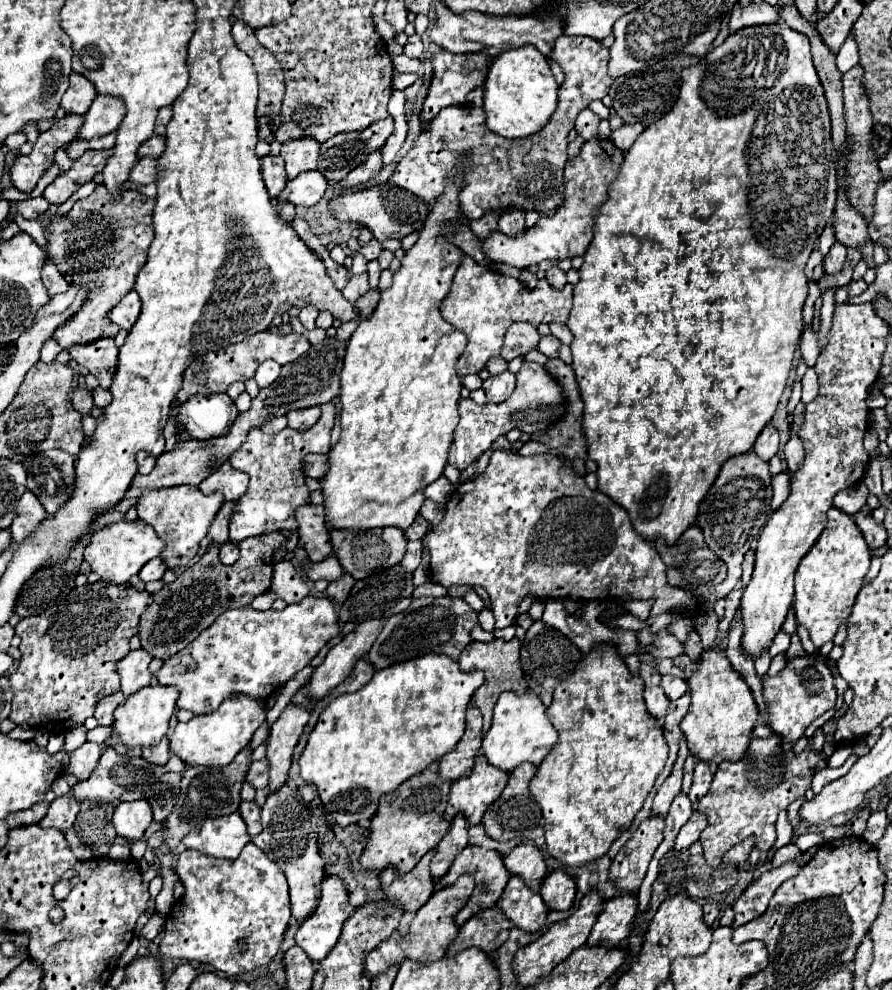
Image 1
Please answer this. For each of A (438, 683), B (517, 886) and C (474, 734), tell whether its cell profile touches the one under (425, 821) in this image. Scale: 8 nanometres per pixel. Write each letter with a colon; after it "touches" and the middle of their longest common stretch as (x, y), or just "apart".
A: touches (397, 787)
B: apart
C: touches (439, 776)

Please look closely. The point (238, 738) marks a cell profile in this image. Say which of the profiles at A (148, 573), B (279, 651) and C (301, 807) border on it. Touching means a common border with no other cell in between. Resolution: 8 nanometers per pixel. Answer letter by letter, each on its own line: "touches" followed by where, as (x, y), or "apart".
A: apart
B: touches (228, 697)
C: apart

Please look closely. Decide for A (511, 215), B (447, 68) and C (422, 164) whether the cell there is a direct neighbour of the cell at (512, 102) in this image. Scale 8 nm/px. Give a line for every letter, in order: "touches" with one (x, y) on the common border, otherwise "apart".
A: apart
B: touches (486, 71)
C: touches (520, 137)

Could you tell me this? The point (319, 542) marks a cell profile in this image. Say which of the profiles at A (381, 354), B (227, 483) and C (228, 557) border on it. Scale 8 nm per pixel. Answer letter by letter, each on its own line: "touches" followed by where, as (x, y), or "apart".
A: touches (324, 520)
B: apart
C: apart

